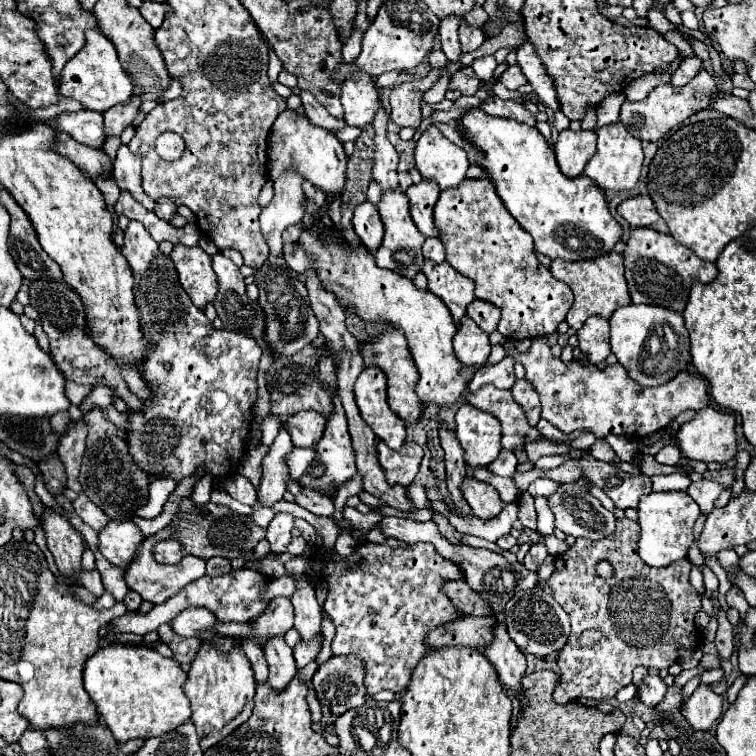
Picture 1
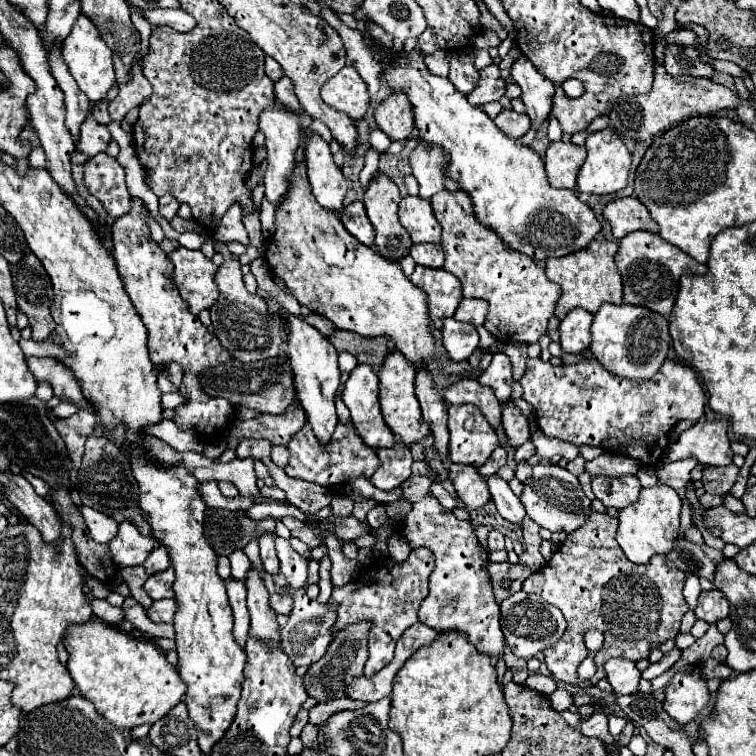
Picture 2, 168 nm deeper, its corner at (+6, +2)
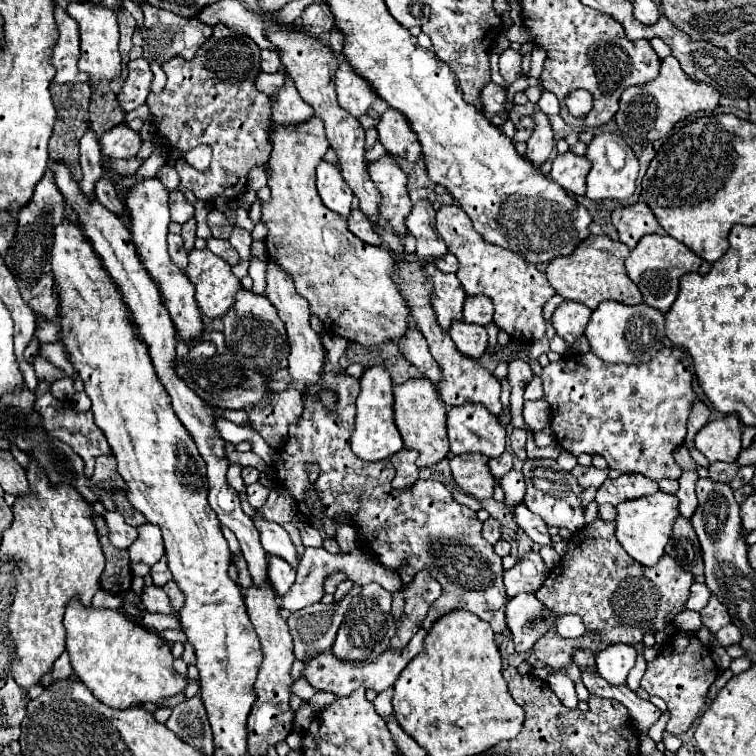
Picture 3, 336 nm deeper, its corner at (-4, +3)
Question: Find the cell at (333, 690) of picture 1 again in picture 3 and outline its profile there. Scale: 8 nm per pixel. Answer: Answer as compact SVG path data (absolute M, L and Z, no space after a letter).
M369 583L363 591L351 601L351 609L345 613L343 625L337 633L333 653L341 661L367 661L379 657L379 653L387 651L389 639L395 633L395 623L391 615L391 593L385 591L377 583Z

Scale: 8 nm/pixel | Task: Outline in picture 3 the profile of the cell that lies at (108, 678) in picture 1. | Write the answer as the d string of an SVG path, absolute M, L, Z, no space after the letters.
M75 599L65 609L63 625L67 629L67 651L77 677L107 707L127 709L145 703L159 705L185 691L189 679L173 669L169 645L157 633L137 625L119 611L83 607Z

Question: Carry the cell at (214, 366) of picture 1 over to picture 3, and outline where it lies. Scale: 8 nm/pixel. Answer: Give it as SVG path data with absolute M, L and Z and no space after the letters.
M157 177L141 181L135 185L133 193L125 199L127 215L129 215L129 233L131 241L139 253L139 259L151 279L157 283L159 293L165 301L165 307L171 315L171 321L175 323L175 329L179 333L179 339L187 345L195 343L203 335L203 321L201 321L201 309L195 301L195 285L189 281L189 277L171 261L167 253L167 227L171 223L169 219L169 205L167 205L167 189L161 185Z

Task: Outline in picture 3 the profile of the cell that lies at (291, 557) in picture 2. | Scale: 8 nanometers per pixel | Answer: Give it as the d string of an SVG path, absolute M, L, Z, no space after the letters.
M255 517L255 527L261 535L261 545L269 555L277 555L283 557L291 567L299 567L299 555L297 555L297 547L293 545L289 533L277 525L277 523L269 523L261 517Z

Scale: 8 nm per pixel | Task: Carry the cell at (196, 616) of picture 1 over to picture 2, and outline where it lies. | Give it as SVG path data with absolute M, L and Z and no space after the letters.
M155 600L149 610L147 616L153 622L171 622L173 614L175 614L175 600Z

